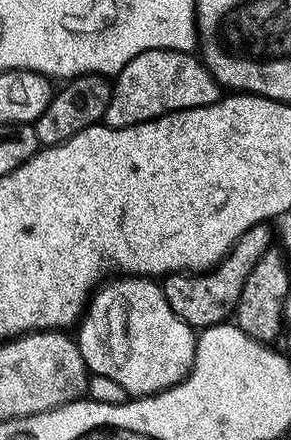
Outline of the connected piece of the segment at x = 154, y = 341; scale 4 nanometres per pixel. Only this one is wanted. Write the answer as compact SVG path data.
M117 276L110 286L102 285L92 295L79 322L81 331L75 334L77 347L90 375L98 374L116 380L129 396L148 396L171 389L189 375L197 351L194 327L175 316L171 304L167 304L164 289L153 282L156 281L149 276Z

